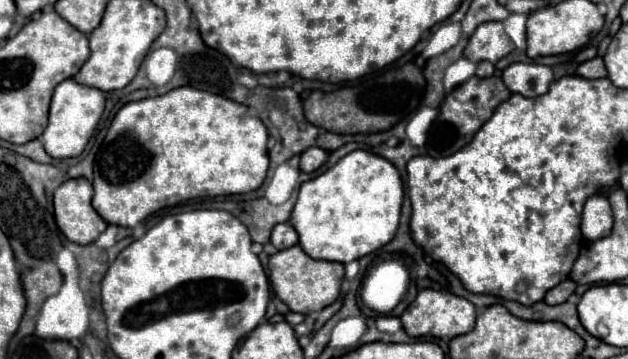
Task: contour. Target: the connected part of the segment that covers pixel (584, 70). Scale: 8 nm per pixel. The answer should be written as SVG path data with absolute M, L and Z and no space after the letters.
M593 58L593 60L587 60L587 62L579 64L575 74L581 76L581 78L587 78L587 80L593 80L593 78L605 78L607 70L605 70L601 58Z

